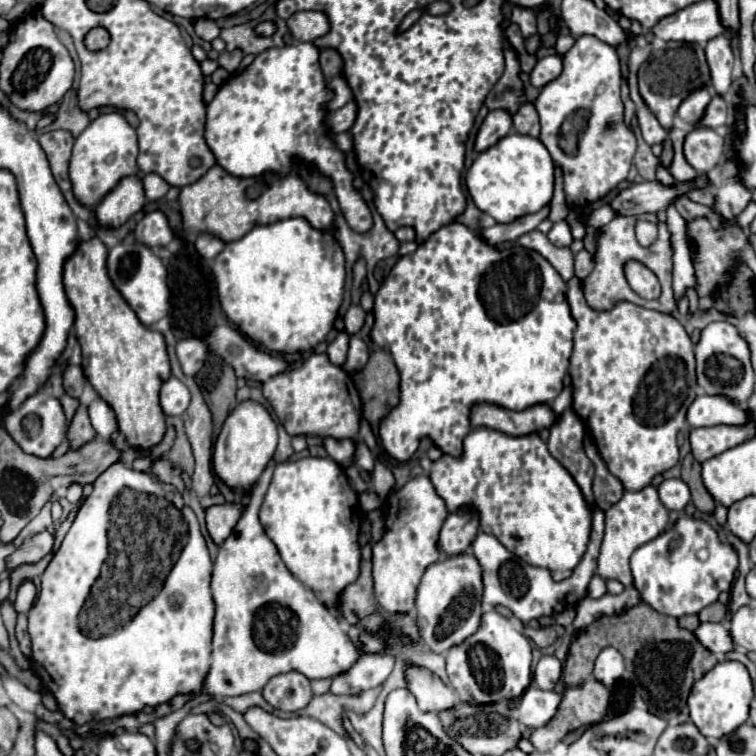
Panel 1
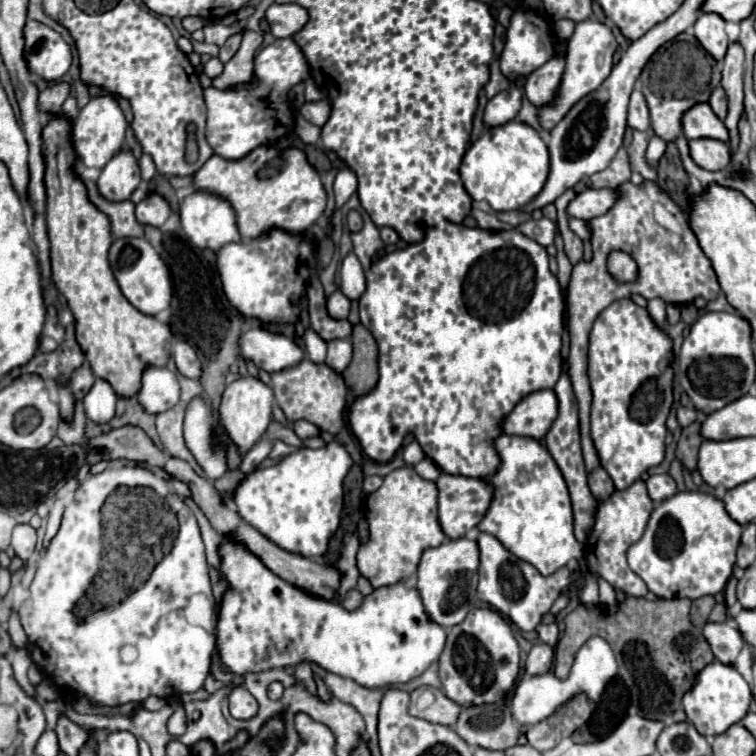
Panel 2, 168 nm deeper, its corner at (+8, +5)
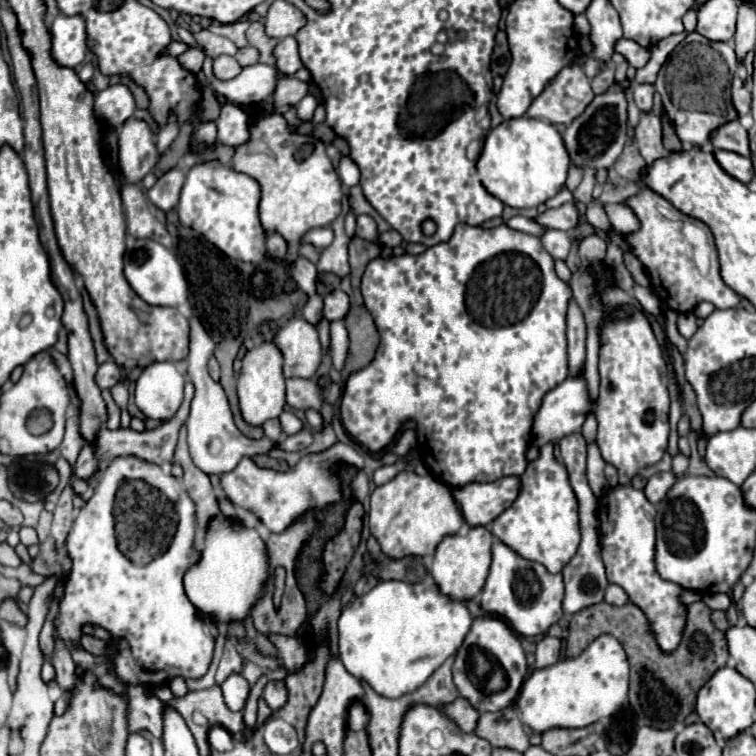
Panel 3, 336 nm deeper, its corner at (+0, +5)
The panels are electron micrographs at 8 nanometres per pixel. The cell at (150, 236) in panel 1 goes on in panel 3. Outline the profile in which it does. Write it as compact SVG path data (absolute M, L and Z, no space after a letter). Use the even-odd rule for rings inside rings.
M172 169L168 173L164 173L156 185L148 191L148 199L152 205L156 205L158 209L162 209L164 213L174 209L178 205L180 199L180 191L184 185L186 175L180 169Z

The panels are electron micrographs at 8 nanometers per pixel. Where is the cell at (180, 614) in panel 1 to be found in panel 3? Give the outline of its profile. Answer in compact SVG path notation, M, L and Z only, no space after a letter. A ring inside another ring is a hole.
M136 457L116 459L106 465L106 469L100 473L100 481L94 487L94 495L82 505L74 527L66 541L66 553L72 559L72 571L64 579L64 597L58 605L58 615L54 621L54 639L62 641L68 649L78 649L82 639L82 627L84 625L98 625L104 627L112 639L116 641L118 649L112 655L112 673L124 683L124 685L170 685L174 677L184 679L200 679L208 673L208 667L214 657L214 637L210 633L208 623L204 621L204 615L190 603L190 599L184 593L184 573L198 561L200 549L196 545L196 509L194 501L188 497L184 487L178 479L172 475L166 475L160 465L146 463ZM124 479L142 479L148 485L154 485L160 489L170 501L174 501L174 507L178 509L178 533L174 533L174 541L170 541L170 549L154 561L154 565L146 565L146 569L134 569L118 549L114 549L114 517L112 517L112 505L114 495L118 491L118 485Z

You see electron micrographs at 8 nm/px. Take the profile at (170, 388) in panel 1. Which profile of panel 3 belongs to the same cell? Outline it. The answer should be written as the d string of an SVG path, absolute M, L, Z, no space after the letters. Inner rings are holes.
M170 361L148 365L136 381L136 407L148 419L172 419L184 399L184 377Z

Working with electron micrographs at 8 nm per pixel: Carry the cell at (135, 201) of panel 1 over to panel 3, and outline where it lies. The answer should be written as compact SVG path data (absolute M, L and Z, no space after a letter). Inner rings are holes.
M130 119L118 135L118 165L128 183L140 183L158 163L158 151L150 127Z

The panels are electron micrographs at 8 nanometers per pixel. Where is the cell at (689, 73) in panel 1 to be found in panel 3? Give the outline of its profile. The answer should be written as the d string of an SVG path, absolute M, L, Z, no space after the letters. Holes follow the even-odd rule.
M696 31L688 33L686 39L678 47L680 51L672 51L668 61L662 65L654 87L662 97L664 111L670 117L680 141L682 143L708 143L710 133L718 125L724 125L726 121L736 119L736 113L730 101L732 73L726 61L728 49L730 49L730 59L736 59L734 49L724 43L708 41ZM686 45L692 45L692 47L686 47ZM694 45L700 45L700 47L694 47ZM728 107L730 107L730 113L728 113Z

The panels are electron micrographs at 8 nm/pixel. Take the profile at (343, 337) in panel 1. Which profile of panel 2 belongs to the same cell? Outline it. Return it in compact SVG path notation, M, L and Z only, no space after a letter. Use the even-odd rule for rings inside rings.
M312 329L304 331L304 349L310 361L322 363L326 359L326 341Z

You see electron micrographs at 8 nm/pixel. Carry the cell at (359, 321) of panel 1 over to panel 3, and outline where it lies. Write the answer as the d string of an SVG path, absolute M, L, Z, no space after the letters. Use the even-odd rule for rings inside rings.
M334 289L324 297L324 319L328 321L346 319L348 311L350 311L350 299L342 289Z

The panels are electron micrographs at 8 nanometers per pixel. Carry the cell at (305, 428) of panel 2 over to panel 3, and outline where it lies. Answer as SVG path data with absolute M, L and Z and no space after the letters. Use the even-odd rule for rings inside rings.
M284 411L280 415L280 423L282 423L282 429L286 435L294 435L294 433L304 429L304 421L300 417L296 417L294 413L288 413L288 411Z

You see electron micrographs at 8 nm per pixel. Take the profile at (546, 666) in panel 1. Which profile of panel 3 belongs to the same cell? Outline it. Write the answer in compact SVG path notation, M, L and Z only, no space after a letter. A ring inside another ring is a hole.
M546 635L536 647L536 669L554 665L560 659L560 639Z

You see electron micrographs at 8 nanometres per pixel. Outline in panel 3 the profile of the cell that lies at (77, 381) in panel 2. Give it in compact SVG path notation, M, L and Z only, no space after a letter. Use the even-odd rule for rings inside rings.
M108 359L96 371L96 383L98 383L98 387L100 389L112 389L120 381L120 373L122 373L120 367L112 359Z

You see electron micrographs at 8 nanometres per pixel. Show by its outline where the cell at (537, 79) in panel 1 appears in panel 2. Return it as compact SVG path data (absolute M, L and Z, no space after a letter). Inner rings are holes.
M552 57L548 63L538 67L524 85L528 101L540 109L542 105L550 105L554 97L558 95L558 85L562 81L564 73L564 59L562 57Z

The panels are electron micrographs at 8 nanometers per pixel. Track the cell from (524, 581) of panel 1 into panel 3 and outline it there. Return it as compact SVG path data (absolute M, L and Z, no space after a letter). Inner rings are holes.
M494 539L492 543L492 567L482 589L482 609L486 613L496 613L504 617L516 633L524 637L534 637L546 633L550 625L558 623L562 617L562 575L552 575L544 565L528 561L514 553L508 545Z

